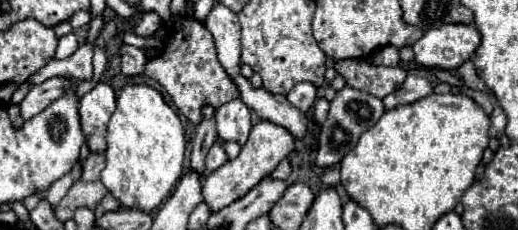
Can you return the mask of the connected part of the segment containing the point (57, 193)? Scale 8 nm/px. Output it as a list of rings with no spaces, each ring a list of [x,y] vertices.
[[[77,163],[75,165],[75,169],[71,171],[71,173],[67,173],[65,177],[61,177],[59,181],[55,181],[49,189],[47,189],[47,193],[45,193],[45,199],[51,203],[51,207],[55,209],[57,205],[59,205],[59,201],[65,197],[65,193],[69,191],[69,187],[75,183],[75,179],[79,177],[79,173],[81,173],[81,165]]]

